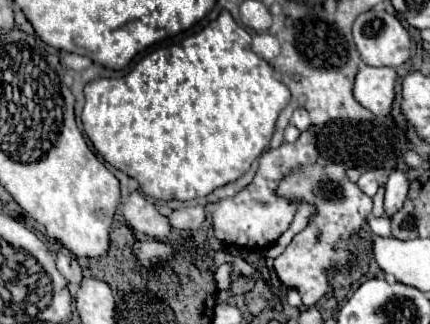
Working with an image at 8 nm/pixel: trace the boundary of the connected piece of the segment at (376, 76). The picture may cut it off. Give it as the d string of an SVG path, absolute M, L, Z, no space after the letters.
M362 65L354 81L356 101L378 117L386 117L394 103L396 71L390 67Z

